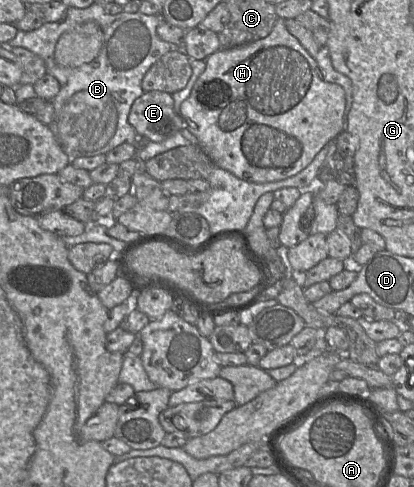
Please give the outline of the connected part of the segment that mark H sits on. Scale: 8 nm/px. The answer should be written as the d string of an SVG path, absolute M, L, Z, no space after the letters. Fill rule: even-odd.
M278 17L267 37L244 46L218 50L205 62L205 71L196 81L189 97L180 106L183 127L197 137L198 146L208 155L214 165L231 172L238 178L254 183L269 183L290 178L305 169L325 145L334 141L341 132L345 131L346 98L344 89L338 84L324 79L315 59L309 55L297 38L288 32L285 19Z

